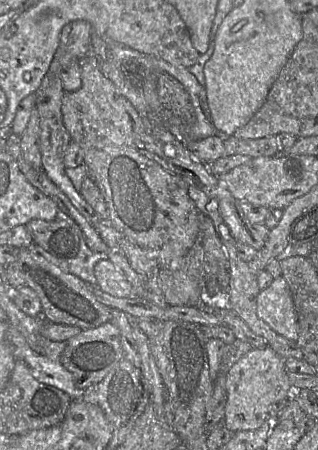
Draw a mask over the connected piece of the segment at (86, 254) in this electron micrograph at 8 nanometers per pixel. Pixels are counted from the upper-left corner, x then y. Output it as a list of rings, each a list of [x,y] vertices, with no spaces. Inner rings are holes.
[[[81,235],[80,238],[78,253],[73,258],[54,256],[35,243],[32,243],[29,249],[38,253],[48,262],[56,265],[64,272],[73,274],[89,285],[94,286],[98,286],[97,280],[94,275],[95,265],[101,260],[108,259],[108,256],[105,253],[92,251],[87,246],[83,235]]]

